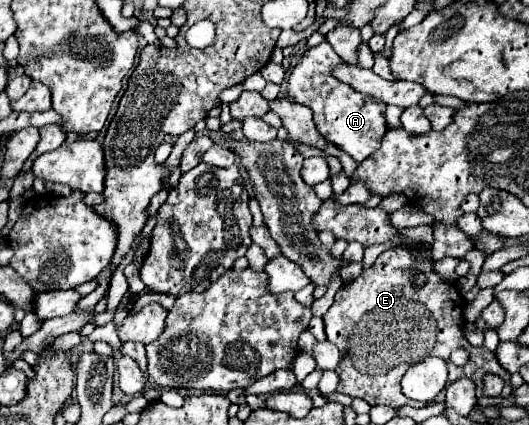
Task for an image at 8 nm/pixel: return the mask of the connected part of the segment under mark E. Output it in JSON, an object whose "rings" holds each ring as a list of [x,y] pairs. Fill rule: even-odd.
{"rings":[[[403,246],[395,249],[384,251],[379,255],[379,259],[375,261],[375,265],[371,269],[365,269],[355,281],[345,283],[337,295],[335,295],[335,303],[331,305],[331,309],[323,315],[325,321],[325,335],[327,341],[331,341],[333,345],[337,345],[337,349],[341,351],[341,361],[335,369],[335,373],[339,375],[339,385],[337,391],[345,393],[349,397],[359,397],[363,401],[367,401],[369,405],[389,405],[393,409],[399,409],[403,405],[411,405],[411,407],[424,407],[426,403],[419,403],[413,399],[407,399],[401,393],[401,377],[405,375],[405,371],[423,361],[425,357],[441,357],[446,361],[449,369],[448,382],[452,383],[455,379],[459,379],[461,375],[467,375],[475,381],[477,385],[477,397],[479,397],[479,405],[481,407],[491,407],[491,405],[499,405],[501,399],[511,395],[511,383],[509,383],[509,373],[497,363],[495,353],[491,353],[485,347],[471,347],[469,341],[463,335],[463,327],[465,327],[465,319],[463,319],[463,311],[465,311],[465,297],[457,291],[455,285],[445,283],[437,273],[433,270],[434,261],[423,259],[417,261],[418,270],[422,270],[427,275],[427,283],[421,289],[415,289],[413,283],[409,281],[409,271],[405,268],[412,268],[416,263],[411,260],[410,250]],[[457,347],[465,347],[471,353],[471,361],[463,367],[455,367],[450,362],[450,355],[453,349]],[[487,373],[499,375],[505,381],[505,387],[501,391],[499,397],[487,397],[483,393],[483,377]]]}

